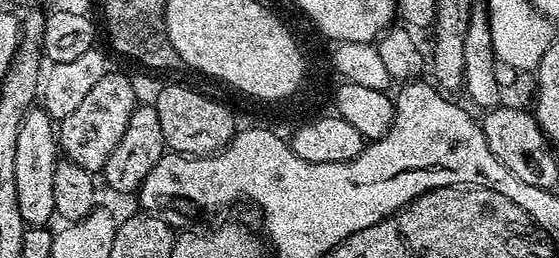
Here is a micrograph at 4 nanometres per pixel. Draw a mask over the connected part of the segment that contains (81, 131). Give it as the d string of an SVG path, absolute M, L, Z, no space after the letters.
M107 73L100 77L95 87L84 96L84 102L57 124L61 154L69 162L80 165L80 169L88 169L91 173L105 172L108 157L112 157L112 149L120 145L124 129L128 129L128 121L132 121L132 113L139 103L128 76Z

